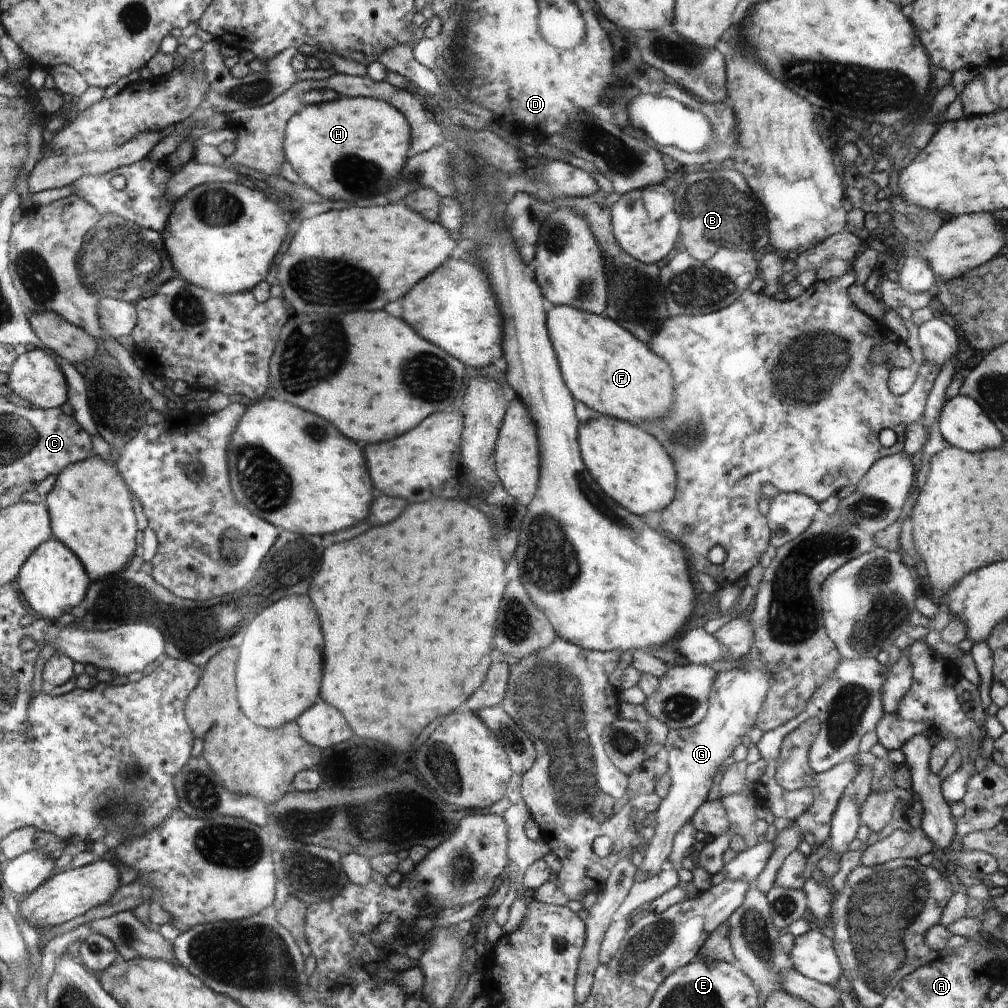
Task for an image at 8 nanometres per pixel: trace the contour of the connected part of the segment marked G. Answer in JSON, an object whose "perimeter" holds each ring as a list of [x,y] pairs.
{"perimeter":[[[725,669],[717,673],[716,680],[711,688],[709,696],[710,710],[707,711],[706,718],[702,719],[695,727],[689,729],[672,729],[667,732],[663,747],[668,752],[668,770],[667,774],[671,778],[671,786],[665,798],[661,800],[658,810],[655,812],[656,825],[654,836],[646,844],[642,844],[638,849],[644,858],[641,869],[644,874],[655,877],[660,874],[669,865],[671,852],[674,850],[675,836],[680,830],[690,823],[694,818],[696,811],[708,800],[709,792],[713,783],[720,775],[723,768],[723,762],[732,756],[735,748],[741,744],[742,736],[748,734],[752,726],[756,724],[757,716],[762,710],[762,706],[768,696],[771,684],[771,669]]]}

